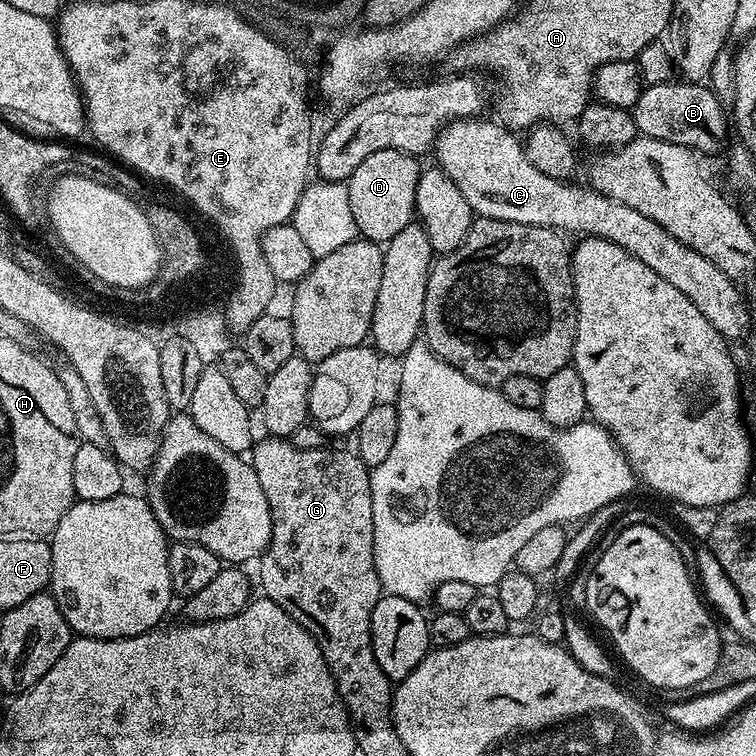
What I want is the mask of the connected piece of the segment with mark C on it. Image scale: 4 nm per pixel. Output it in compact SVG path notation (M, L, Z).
M473 118L471 120L454 120L447 124L440 135L436 137L434 145L435 163L443 168L445 174L462 190L462 198L470 202L473 213L477 217L486 220L505 220L506 222L518 222L519 224L529 224L530 226L542 226L543 228L555 228L568 232L584 232L585 237L599 238L614 242L614 246L622 246L638 262L646 262L654 274L662 274L670 286L682 290L698 310L706 317L706 322L714 326L724 335L725 340L735 342L740 335L748 328L748 308L744 305L744 296L739 292L737 281L732 280L710 258L702 258L702 254L694 251L689 244L678 242L665 228L658 226L646 214L638 214L634 206L626 206L626 202L618 202L609 196L603 196L591 186L579 188L575 182L568 183L563 180L556 180L548 177L530 162L525 152L525 145L520 140L516 141L517 133L504 127L495 119L484 120L485 118Z

